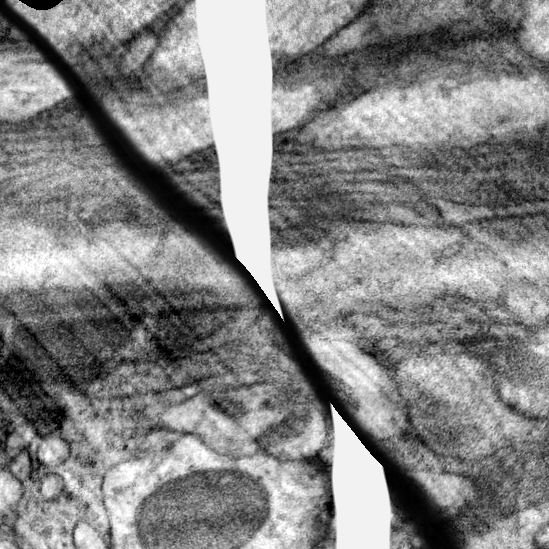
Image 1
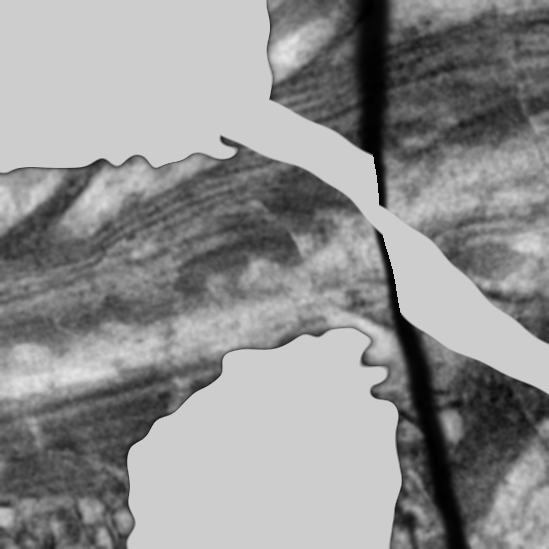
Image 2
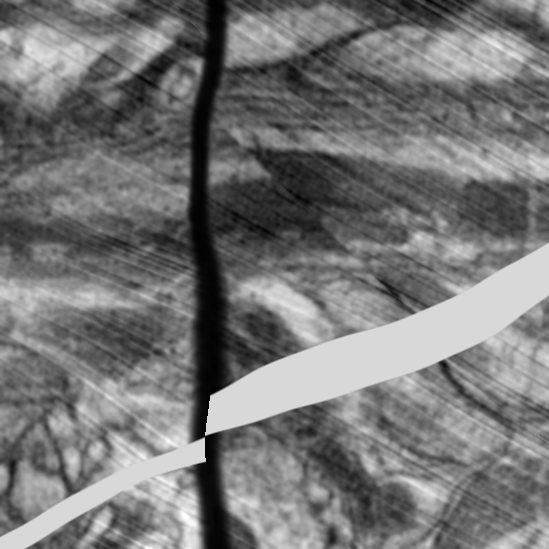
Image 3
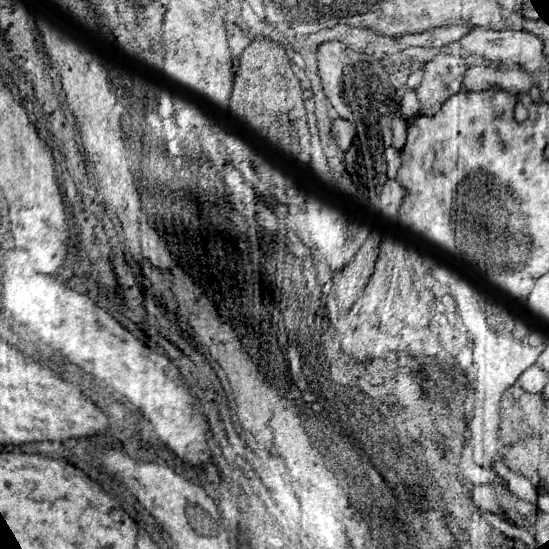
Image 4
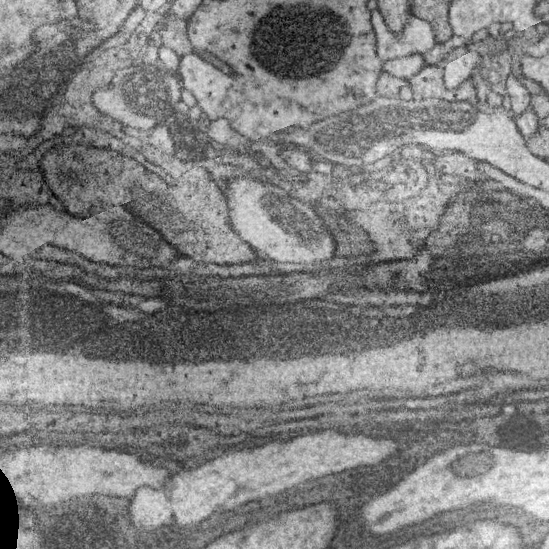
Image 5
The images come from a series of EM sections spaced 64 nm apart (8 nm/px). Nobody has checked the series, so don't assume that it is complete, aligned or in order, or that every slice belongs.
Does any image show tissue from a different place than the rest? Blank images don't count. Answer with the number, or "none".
none

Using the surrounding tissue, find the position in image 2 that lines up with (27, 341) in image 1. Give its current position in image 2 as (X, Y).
(56, 432)

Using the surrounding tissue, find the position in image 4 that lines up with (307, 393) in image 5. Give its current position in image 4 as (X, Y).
(196, 339)

